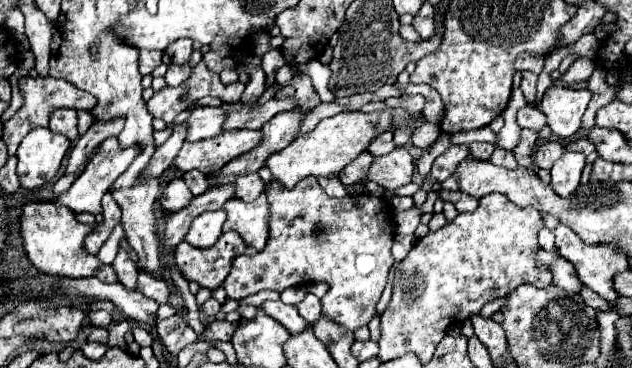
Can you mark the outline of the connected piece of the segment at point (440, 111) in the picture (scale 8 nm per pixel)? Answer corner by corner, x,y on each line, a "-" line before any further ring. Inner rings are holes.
408,82
406,86
396,84
396,88
402,94
422,94
426,98
426,106
424,106
422,114
428,118
428,122
438,124
442,120
442,116
444,116
444,104
442,104
442,98
438,96
438,92
434,88
430,88
428,84
412,84
412,82

